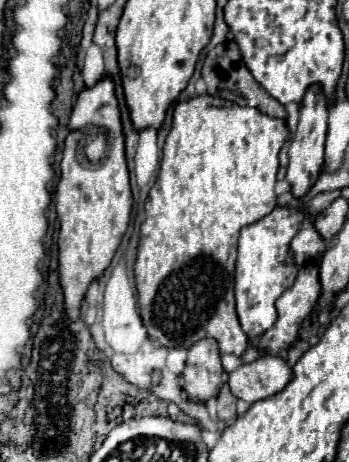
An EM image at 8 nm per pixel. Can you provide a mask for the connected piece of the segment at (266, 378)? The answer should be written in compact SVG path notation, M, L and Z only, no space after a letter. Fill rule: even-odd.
M265 354L229 374L229 386L237 398L257 402L281 392L291 378L293 370L283 358Z

